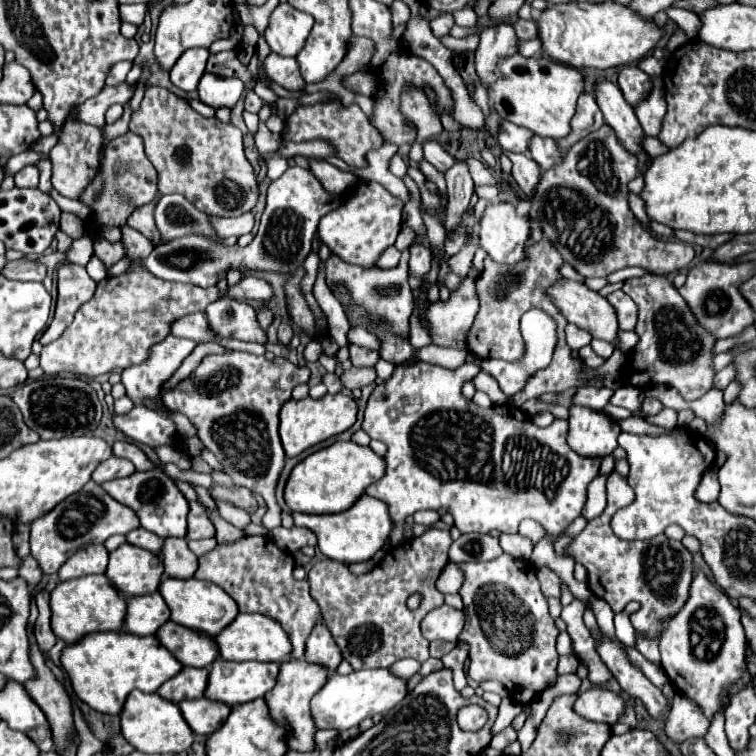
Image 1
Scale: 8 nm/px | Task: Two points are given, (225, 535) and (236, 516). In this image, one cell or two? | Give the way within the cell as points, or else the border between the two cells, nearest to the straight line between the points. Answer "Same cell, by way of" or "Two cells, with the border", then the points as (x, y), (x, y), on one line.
Two cells, with the border (217, 510), (227, 522), (242, 529)

